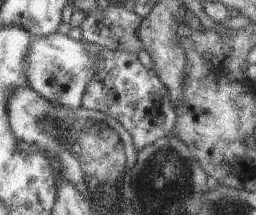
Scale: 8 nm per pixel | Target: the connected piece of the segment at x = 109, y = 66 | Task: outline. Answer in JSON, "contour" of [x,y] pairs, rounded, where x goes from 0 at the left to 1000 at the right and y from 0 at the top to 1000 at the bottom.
{"contour":[[[348,195],[332,200],[332,233],[348,260],[379,270],[387,298],[371,307],[363,353],[332,409],[320,502],[402,521],[488,586],[539,698],[676,614],[688,512],[676,512],[660,419],[648,419],[602,330],[543,288],[539,260]]]}

